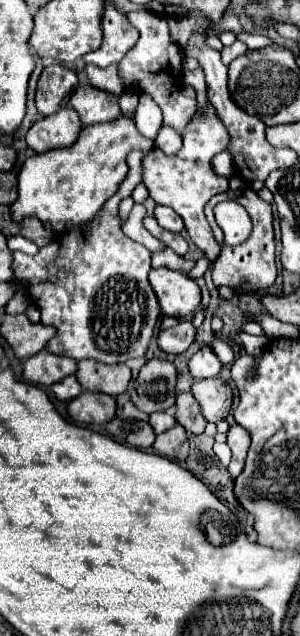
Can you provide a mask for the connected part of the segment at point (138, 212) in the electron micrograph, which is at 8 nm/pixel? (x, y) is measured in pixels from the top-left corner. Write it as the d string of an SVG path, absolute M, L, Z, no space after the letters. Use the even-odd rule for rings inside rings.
M134 205L130 215L128 215L128 221L122 225L122 231L126 237L130 237L132 241L136 243L142 243L150 253L156 253L156 251L162 251L166 249L166 245L162 241L158 241L156 237L152 237L144 227L142 227L142 219L146 215L146 209L144 205Z

